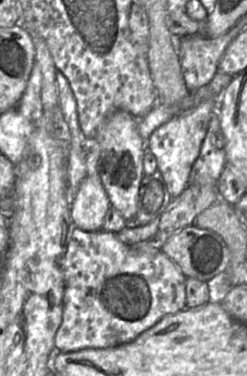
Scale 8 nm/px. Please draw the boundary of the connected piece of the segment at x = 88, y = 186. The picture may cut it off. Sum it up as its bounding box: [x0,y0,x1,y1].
[70,174,110,231]

